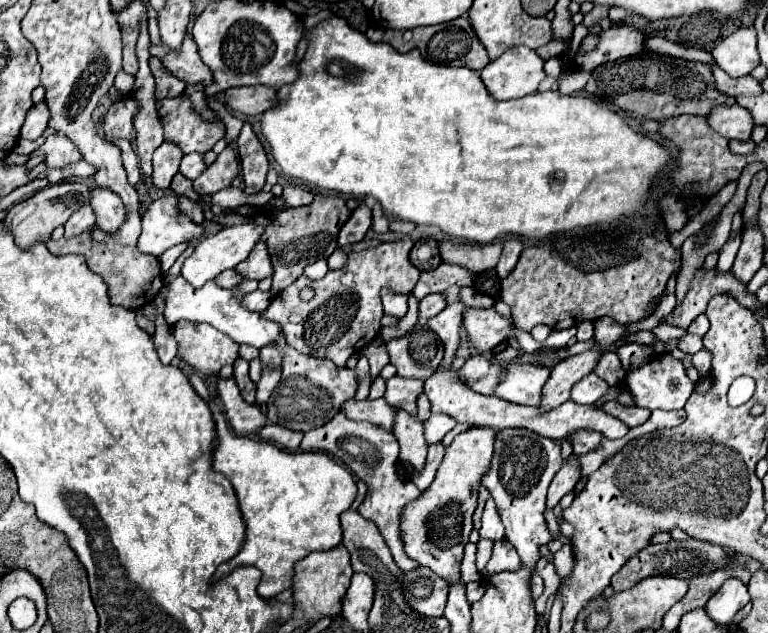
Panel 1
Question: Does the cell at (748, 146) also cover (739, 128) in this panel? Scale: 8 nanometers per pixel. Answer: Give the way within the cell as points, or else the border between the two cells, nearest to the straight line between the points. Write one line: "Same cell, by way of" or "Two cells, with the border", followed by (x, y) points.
Two cells, with the border (728, 140), (737, 139), (741, 141), (747, 141), (751, 138)

